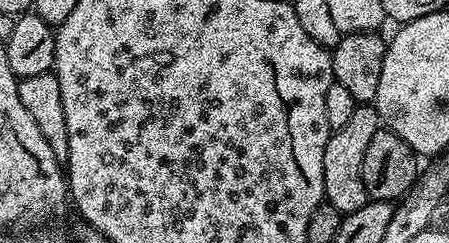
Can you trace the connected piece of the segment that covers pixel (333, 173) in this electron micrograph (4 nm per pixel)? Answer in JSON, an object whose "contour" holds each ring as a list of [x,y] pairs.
{"contour":[[[360,103],[357,104],[350,123],[346,123],[346,127],[335,130],[328,138],[324,148],[324,201],[333,205],[341,215],[358,211],[370,200],[363,185],[362,163],[370,139],[374,138],[374,133],[381,127],[380,112],[376,110],[375,104]]]}

